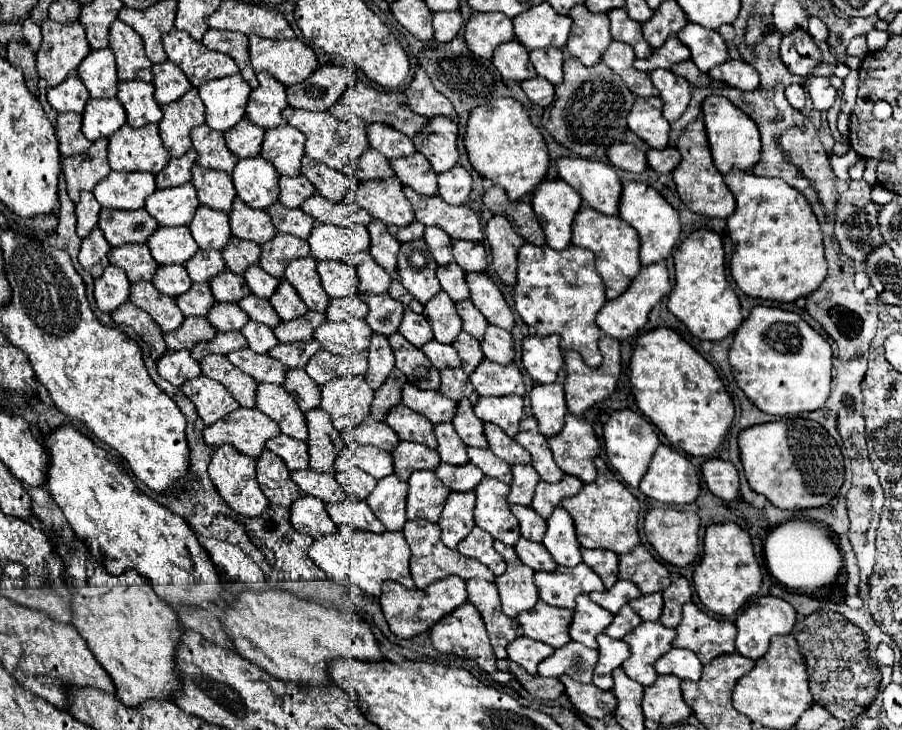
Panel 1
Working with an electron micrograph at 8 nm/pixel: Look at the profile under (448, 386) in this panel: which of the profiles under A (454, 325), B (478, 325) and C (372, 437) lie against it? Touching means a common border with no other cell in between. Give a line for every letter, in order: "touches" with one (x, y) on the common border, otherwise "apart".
A: apart
B: apart
C: apart

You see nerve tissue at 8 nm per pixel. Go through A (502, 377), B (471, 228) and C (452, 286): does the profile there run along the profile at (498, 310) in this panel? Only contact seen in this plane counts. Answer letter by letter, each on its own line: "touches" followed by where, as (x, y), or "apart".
A: apart
B: apart
C: touches (467, 287)

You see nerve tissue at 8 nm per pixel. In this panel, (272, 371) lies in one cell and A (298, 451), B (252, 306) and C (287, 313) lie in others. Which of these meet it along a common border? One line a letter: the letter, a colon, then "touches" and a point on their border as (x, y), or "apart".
A: apart
B: apart
C: apart

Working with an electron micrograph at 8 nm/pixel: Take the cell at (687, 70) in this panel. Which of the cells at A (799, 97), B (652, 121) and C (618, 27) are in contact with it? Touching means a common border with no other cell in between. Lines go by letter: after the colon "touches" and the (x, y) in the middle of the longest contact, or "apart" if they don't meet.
A: apart
B: apart
C: apart

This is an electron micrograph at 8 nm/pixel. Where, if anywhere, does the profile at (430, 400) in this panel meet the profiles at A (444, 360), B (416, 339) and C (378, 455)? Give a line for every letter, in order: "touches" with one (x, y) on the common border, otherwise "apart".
A: apart
B: apart
C: apart

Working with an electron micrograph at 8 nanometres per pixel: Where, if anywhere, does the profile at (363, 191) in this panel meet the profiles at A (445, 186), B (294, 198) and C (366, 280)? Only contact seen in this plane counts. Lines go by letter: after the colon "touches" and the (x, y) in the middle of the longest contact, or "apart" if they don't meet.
A: apart
B: apart
C: apart

